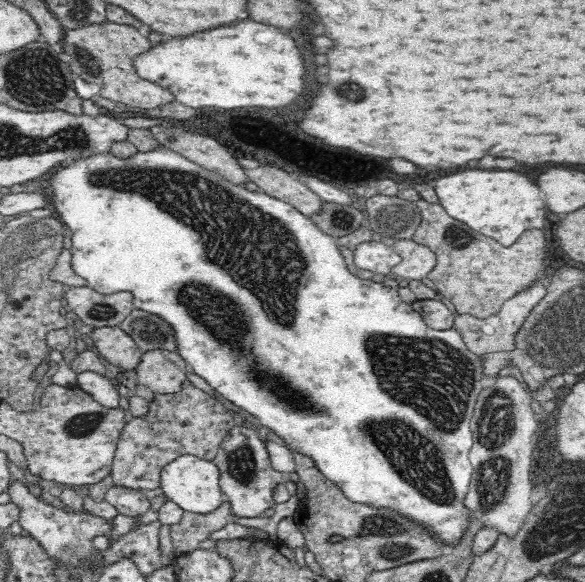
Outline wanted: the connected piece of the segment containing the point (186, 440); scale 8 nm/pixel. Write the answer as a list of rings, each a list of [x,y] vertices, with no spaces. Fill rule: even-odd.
[[[188,380],[182,391],[155,394],[149,405],[148,415],[132,418],[116,443],[110,473],[116,486],[146,490],[161,488],[161,471],[167,463],[180,455],[195,455],[213,461],[226,434],[235,425],[220,400],[194,387]]]

